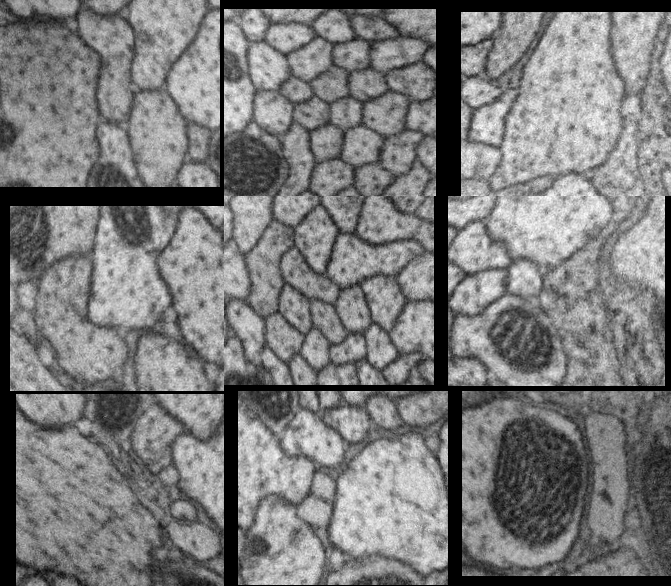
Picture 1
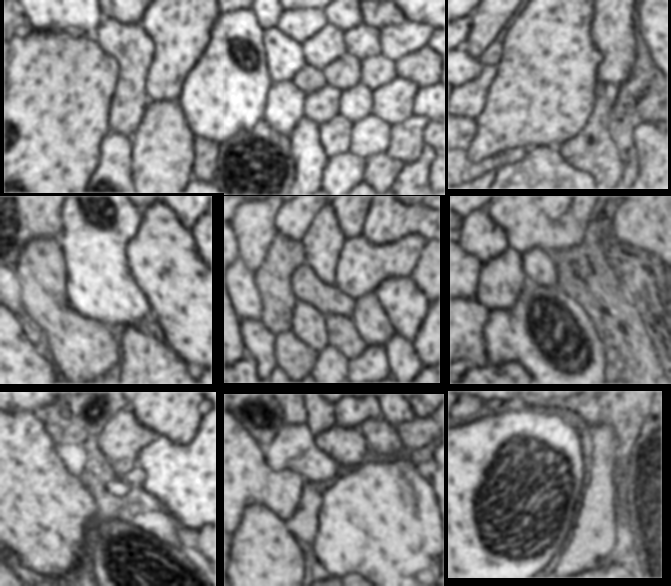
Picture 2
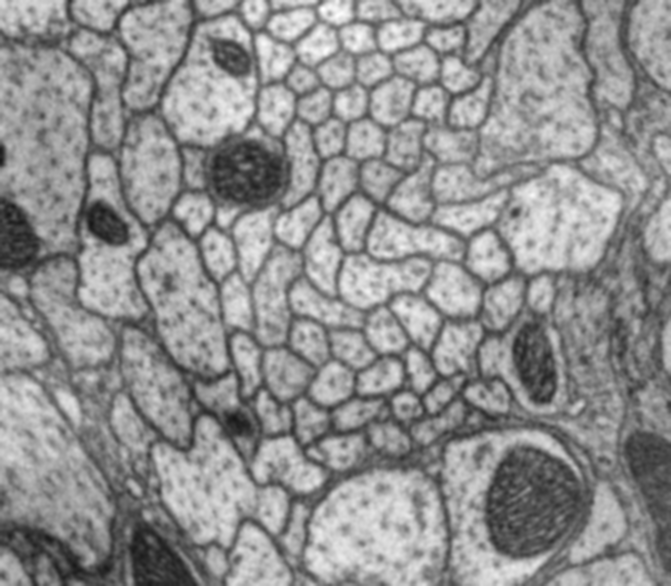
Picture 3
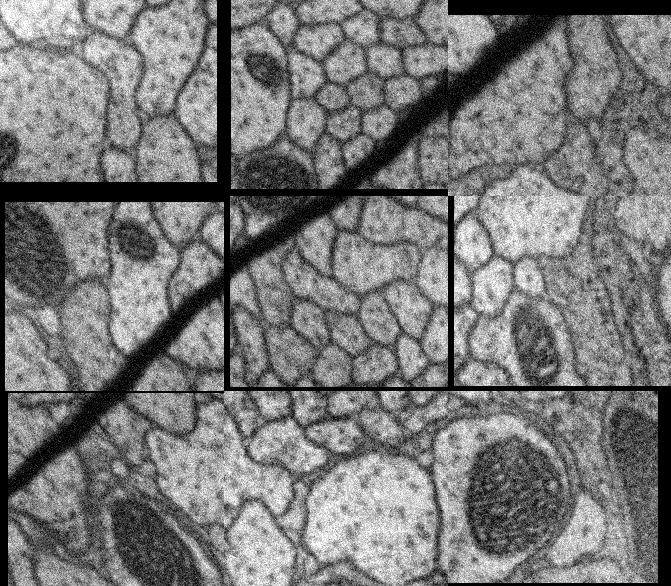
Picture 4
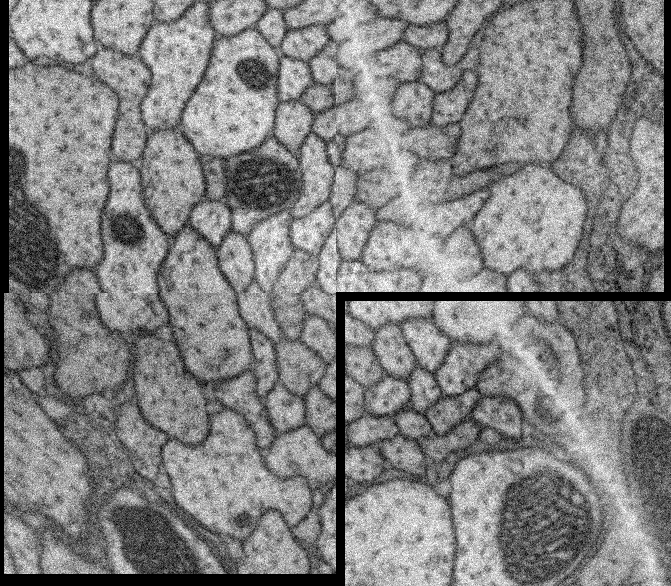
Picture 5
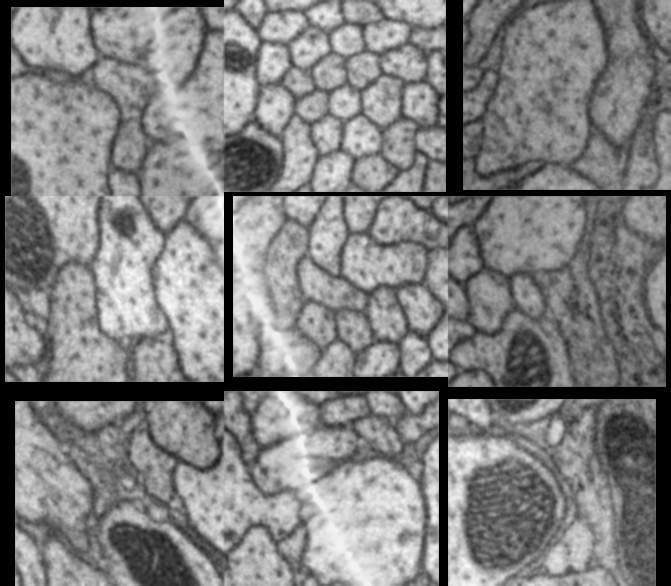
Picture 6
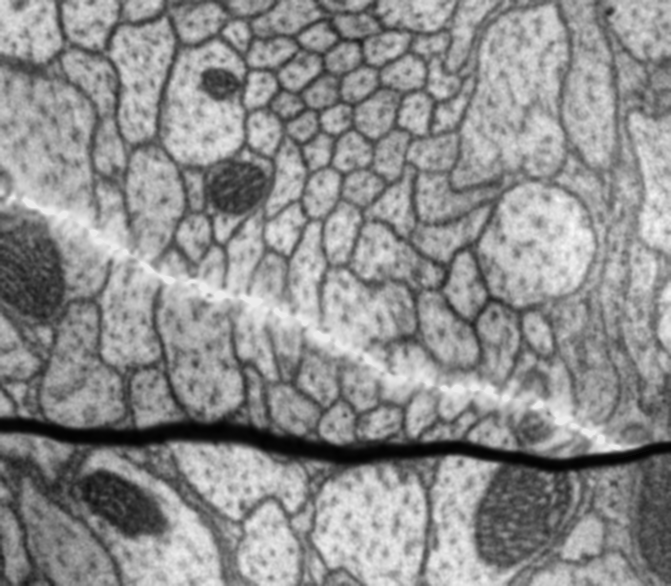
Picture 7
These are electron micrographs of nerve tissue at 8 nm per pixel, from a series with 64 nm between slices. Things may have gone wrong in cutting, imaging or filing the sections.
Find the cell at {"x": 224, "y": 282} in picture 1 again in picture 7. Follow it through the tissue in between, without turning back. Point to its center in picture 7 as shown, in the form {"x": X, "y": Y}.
{"x": 250, "y": 342}

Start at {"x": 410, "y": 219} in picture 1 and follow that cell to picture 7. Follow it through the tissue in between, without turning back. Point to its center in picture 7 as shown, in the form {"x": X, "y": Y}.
{"x": 378, "y": 253}

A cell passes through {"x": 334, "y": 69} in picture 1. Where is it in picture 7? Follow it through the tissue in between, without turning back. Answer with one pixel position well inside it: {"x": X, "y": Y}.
{"x": 320, "y": 94}

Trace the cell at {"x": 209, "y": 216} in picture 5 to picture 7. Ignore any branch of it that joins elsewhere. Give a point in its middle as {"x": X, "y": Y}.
{"x": 193, "y": 235}

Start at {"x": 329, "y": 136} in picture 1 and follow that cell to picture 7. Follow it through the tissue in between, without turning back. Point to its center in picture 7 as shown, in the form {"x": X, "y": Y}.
{"x": 317, "y": 153}

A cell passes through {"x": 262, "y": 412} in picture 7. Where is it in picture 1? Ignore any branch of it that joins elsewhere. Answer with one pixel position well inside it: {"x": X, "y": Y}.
{"x": 250, "y": 328}

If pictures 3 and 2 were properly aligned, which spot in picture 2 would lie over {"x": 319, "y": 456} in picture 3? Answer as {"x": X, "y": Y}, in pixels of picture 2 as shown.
{"x": 326, "y": 450}

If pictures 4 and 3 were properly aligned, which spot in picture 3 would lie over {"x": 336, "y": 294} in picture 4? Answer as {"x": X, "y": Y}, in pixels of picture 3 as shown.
{"x": 338, "y": 315}

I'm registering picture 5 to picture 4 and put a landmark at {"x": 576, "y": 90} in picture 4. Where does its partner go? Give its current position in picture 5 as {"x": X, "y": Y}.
{"x": 586, "y": 88}

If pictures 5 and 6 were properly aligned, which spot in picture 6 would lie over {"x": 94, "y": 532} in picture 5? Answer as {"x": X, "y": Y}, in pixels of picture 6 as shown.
{"x": 104, "y": 554}

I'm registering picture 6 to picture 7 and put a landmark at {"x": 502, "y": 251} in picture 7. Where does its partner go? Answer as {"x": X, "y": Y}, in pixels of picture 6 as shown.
{"x": 497, "y": 231}

